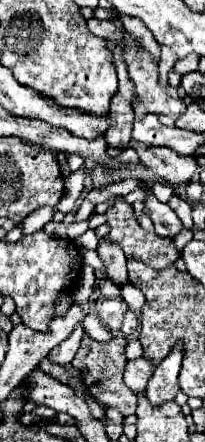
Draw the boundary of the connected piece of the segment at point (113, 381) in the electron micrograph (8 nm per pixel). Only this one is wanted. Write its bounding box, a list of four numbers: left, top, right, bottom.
[72,334,138,416]

